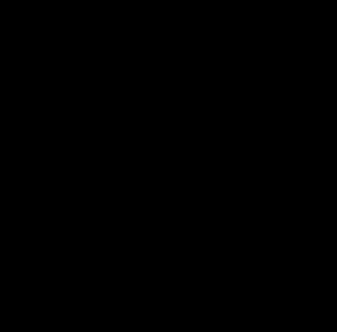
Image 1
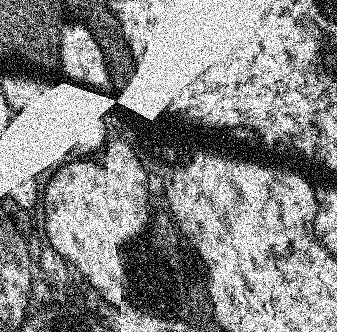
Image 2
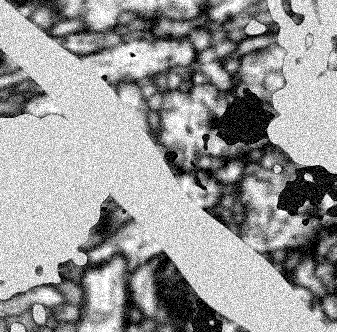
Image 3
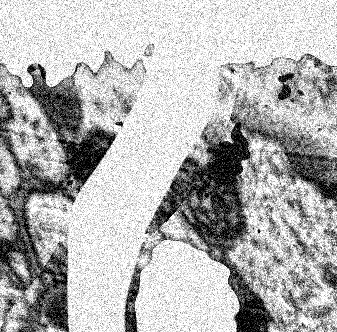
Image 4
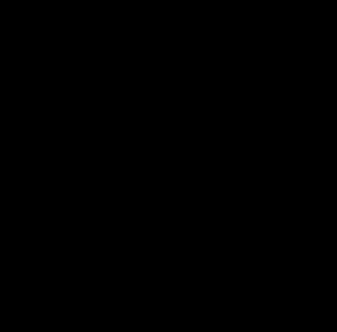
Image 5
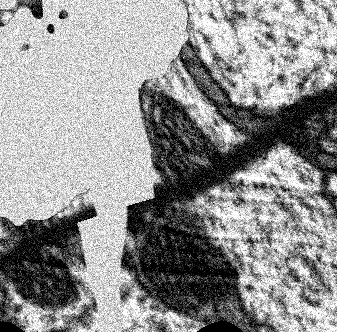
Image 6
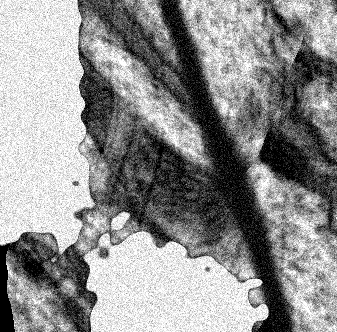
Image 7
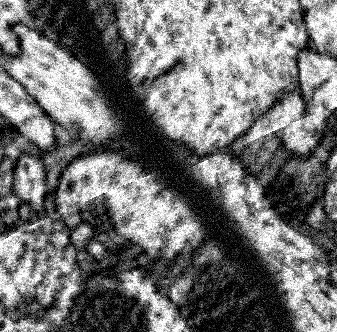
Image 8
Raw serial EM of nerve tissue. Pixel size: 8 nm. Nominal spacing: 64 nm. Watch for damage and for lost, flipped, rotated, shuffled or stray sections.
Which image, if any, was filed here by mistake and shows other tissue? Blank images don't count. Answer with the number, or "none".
3

